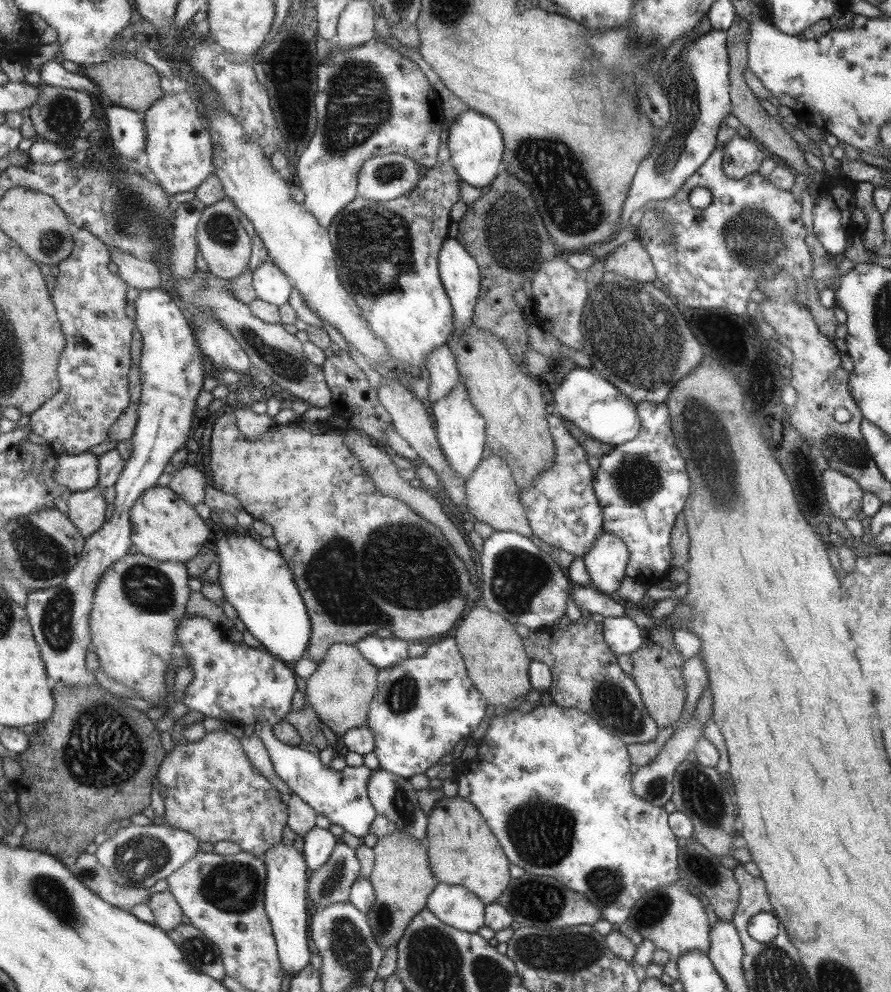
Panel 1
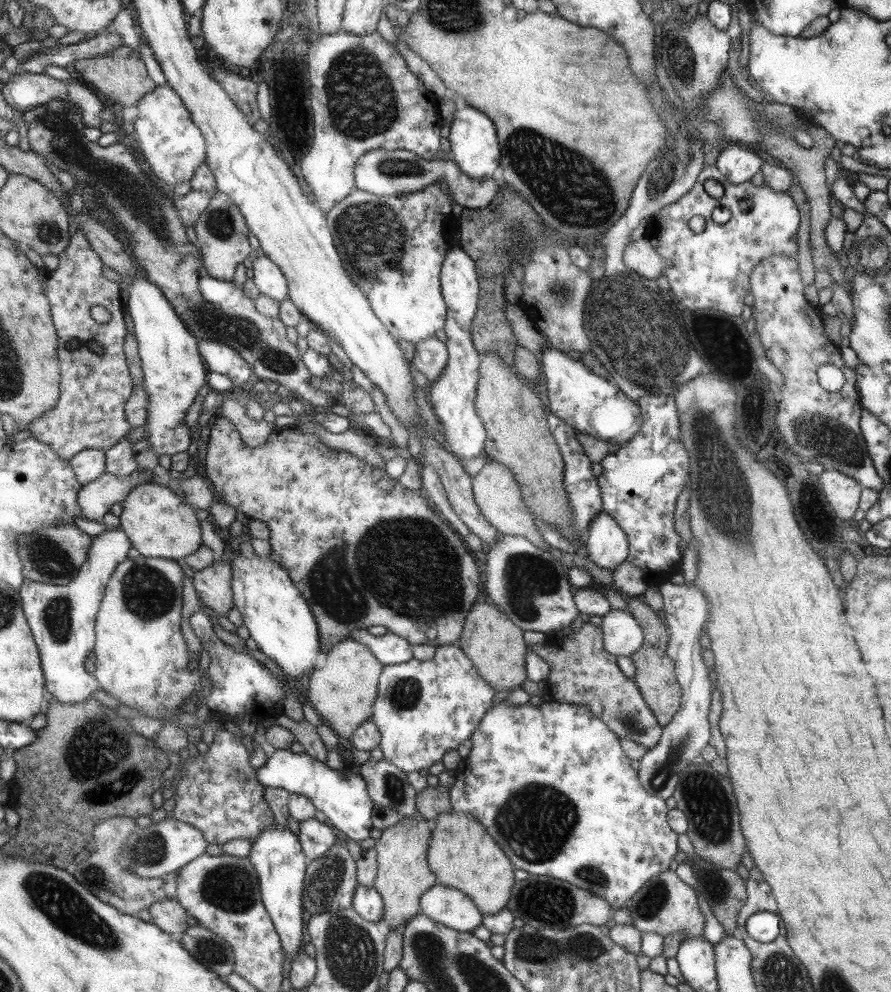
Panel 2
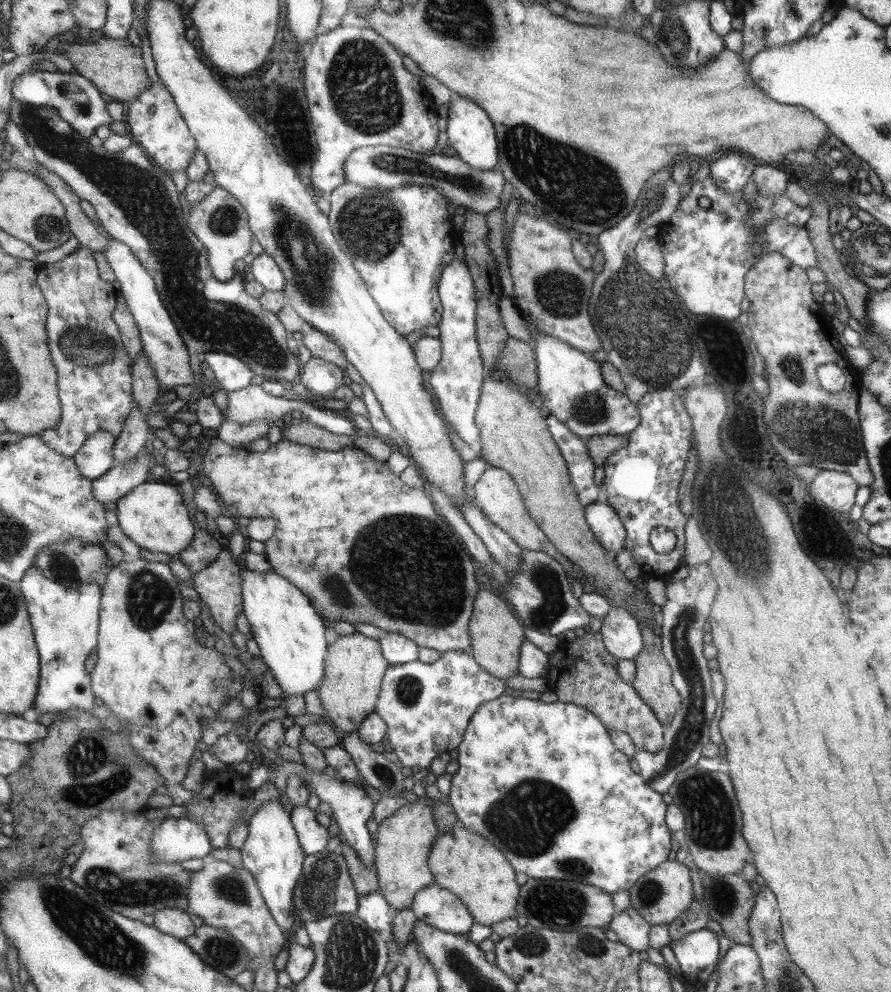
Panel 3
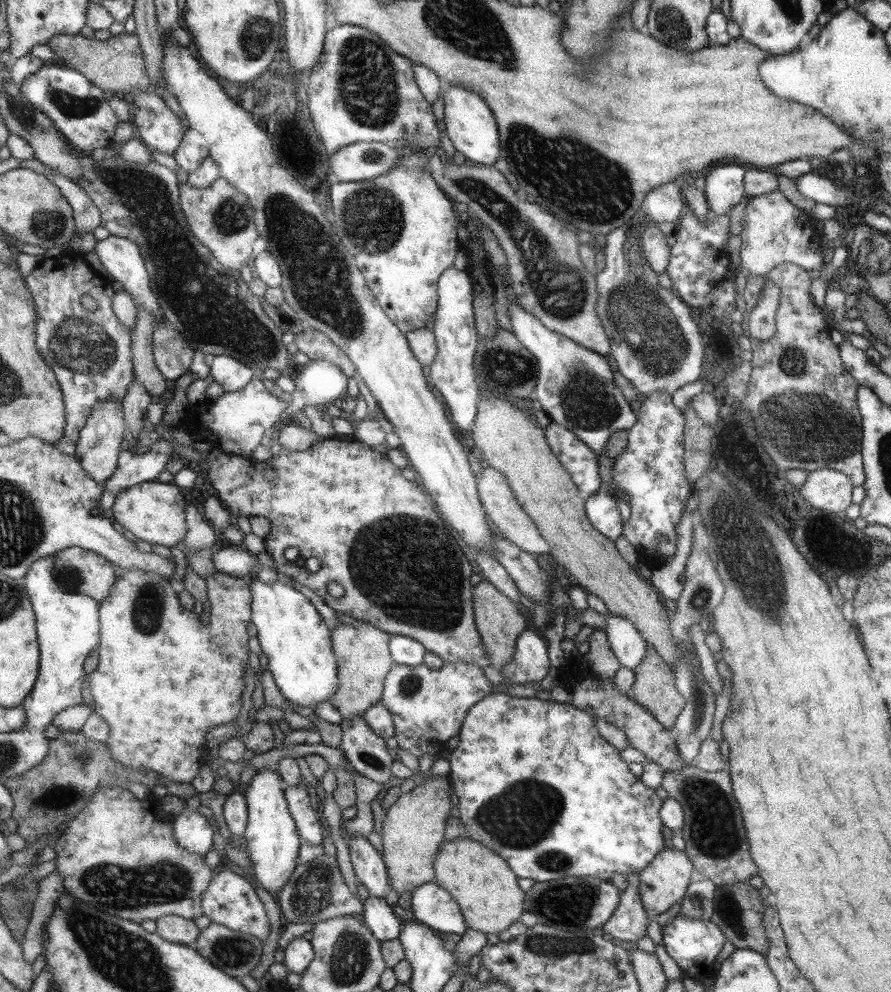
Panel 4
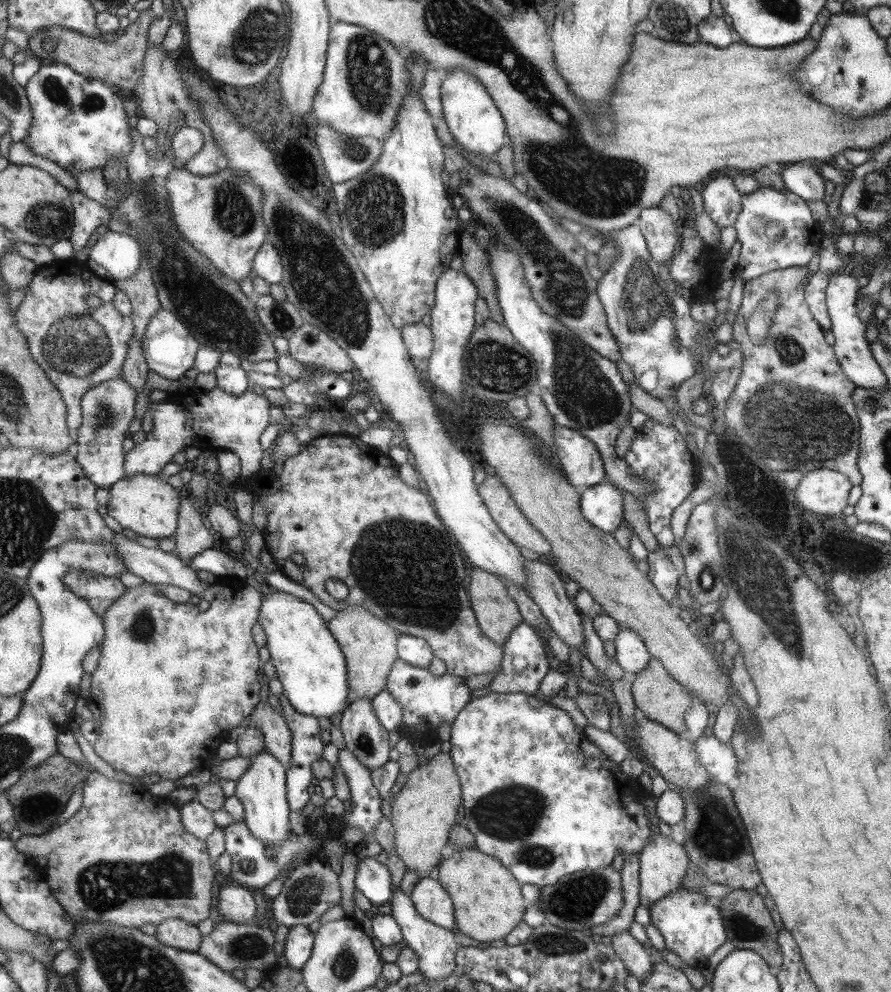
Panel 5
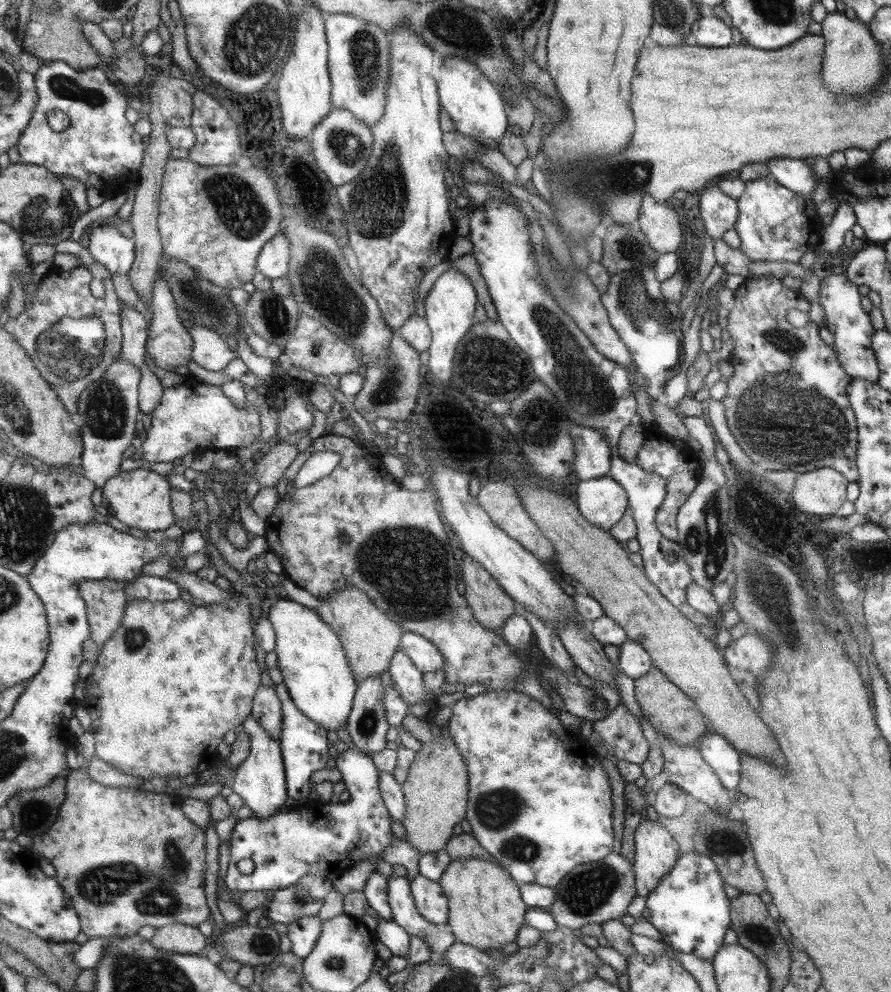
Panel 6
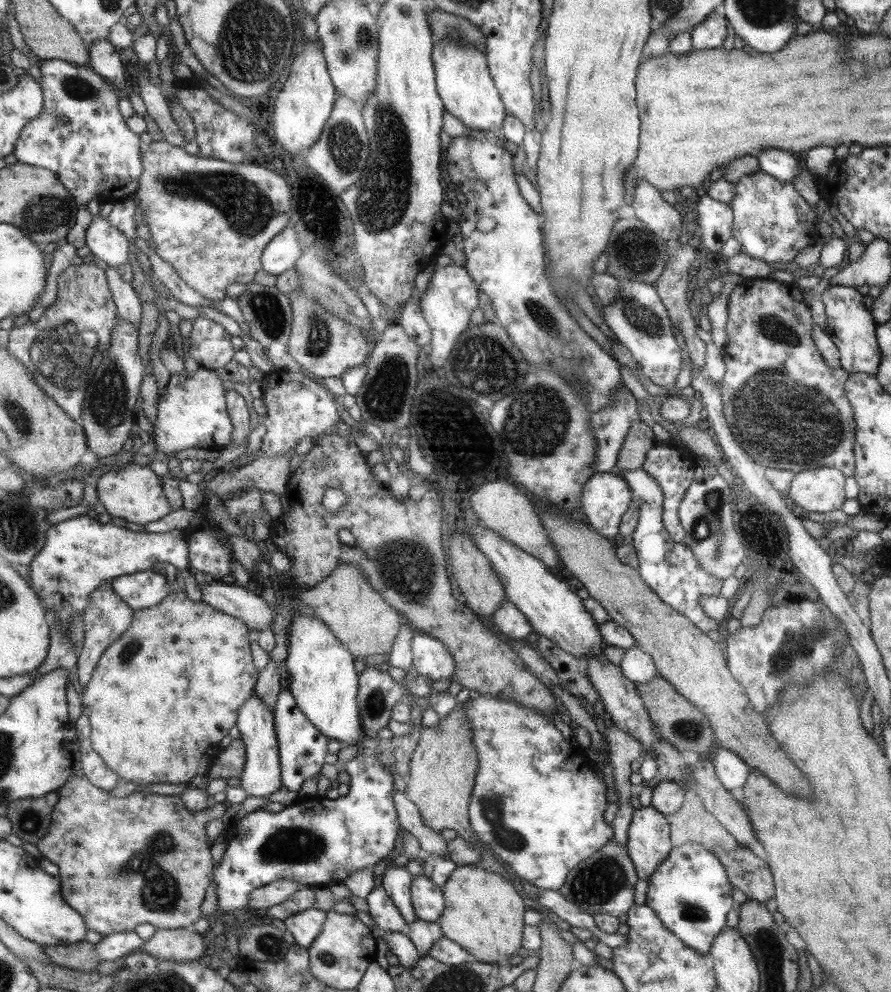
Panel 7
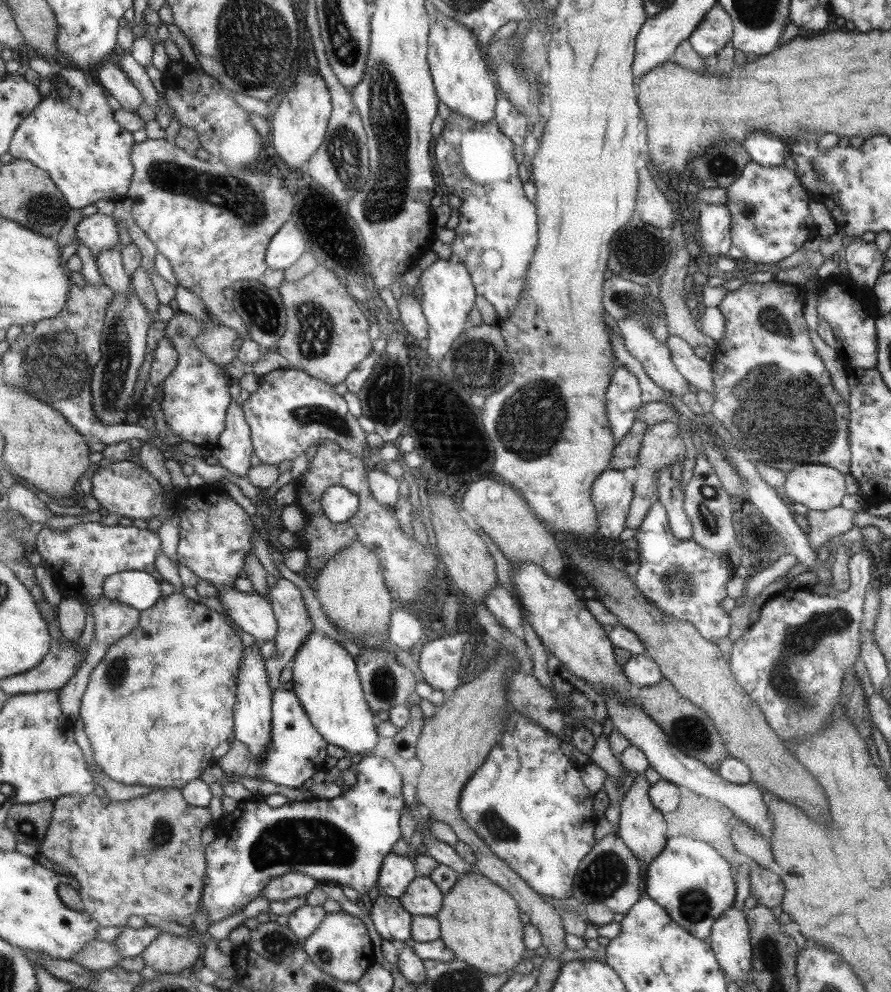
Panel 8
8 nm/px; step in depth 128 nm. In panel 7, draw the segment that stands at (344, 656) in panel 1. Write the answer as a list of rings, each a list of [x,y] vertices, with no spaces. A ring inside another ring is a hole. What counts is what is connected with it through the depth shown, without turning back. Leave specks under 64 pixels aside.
[[[349,562],[337,564],[314,588],[299,593],[299,601],[311,608],[314,616],[331,629],[355,661],[364,661],[367,656],[374,654],[388,654],[400,632],[399,614],[370,588],[363,572]]]

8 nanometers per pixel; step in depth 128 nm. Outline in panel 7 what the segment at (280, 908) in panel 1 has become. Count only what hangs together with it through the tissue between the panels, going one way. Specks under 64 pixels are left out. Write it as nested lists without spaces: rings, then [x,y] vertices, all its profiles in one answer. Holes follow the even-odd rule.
[[[255,690],[247,698],[247,708],[239,712],[239,740],[244,744],[246,750],[245,766],[238,776],[238,786],[245,790],[247,796],[255,798],[265,798],[273,794],[275,790],[281,788],[281,778],[279,778],[279,753],[277,734],[274,732],[274,714],[263,704],[259,696],[255,696]]]

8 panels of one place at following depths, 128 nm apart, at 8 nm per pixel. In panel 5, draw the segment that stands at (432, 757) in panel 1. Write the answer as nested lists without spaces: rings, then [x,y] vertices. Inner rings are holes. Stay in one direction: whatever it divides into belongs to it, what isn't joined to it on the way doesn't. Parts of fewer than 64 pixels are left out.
[[[397,659],[386,679],[386,689],[401,708],[401,724],[410,733],[410,743],[426,747],[438,742],[437,727],[446,722],[451,725],[461,708],[469,702],[471,690],[461,676],[443,674],[432,676],[425,668],[416,668]]]

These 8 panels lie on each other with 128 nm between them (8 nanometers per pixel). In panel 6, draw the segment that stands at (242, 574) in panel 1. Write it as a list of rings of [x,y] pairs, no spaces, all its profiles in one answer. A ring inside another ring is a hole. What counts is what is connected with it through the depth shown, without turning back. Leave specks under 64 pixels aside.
[[[283,597],[279,601],[275,602],[269,609],[268,620],[273,628],[275,634],[275,648],[274,652],[277,655],[277,668],[281,673],[282,683],[286,686],[287,692],[290,694],[290,698],[294,701],[294,704],[307,718],[315,721],[315,724],[322,726],[326,731],[337,731],[338,729],[344,729],[347,719],[350,718],[351,707],[354,702],[355,691],[358,690],[358,685],[355,682],[355,678],[351,673],[349,662],[346,660],[345,650],[342,648],[341,639],[335,634],[334,630],[330,628],[325,622],[321,620],[317,612],[313,609],[307,609],[301,604],[296,604],[290,601],[288,598]]]

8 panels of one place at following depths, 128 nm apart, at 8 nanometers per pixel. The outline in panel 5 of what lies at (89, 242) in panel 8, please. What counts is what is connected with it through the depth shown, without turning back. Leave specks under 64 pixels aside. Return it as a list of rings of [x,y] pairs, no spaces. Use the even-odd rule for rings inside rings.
[[[109,229],[94,239],[88,256],[109,272],[110,279],[122,282],[137,272],[141,253],[137,240]]]

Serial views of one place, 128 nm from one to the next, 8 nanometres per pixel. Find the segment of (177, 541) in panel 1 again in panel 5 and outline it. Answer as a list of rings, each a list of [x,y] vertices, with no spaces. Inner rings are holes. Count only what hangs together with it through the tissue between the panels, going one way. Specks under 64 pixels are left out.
[[[133,474],[113,484],[106,504],[108,514],[123,528],[138,536],[159,539],[170,538],[178,528],[179,494],[165,482],[159,482],[158,475]]]

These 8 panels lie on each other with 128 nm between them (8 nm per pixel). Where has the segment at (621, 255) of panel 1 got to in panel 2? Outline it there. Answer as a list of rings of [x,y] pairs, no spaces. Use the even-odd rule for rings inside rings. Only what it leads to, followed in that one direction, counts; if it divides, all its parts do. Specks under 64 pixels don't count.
[[[643,237],[629,241],[624,246],[622,262],[626,264],[627,268],[639,272],[641,276],[645,276],[649,280],[659,278],[662,275],[663,267],[667,265]]]

